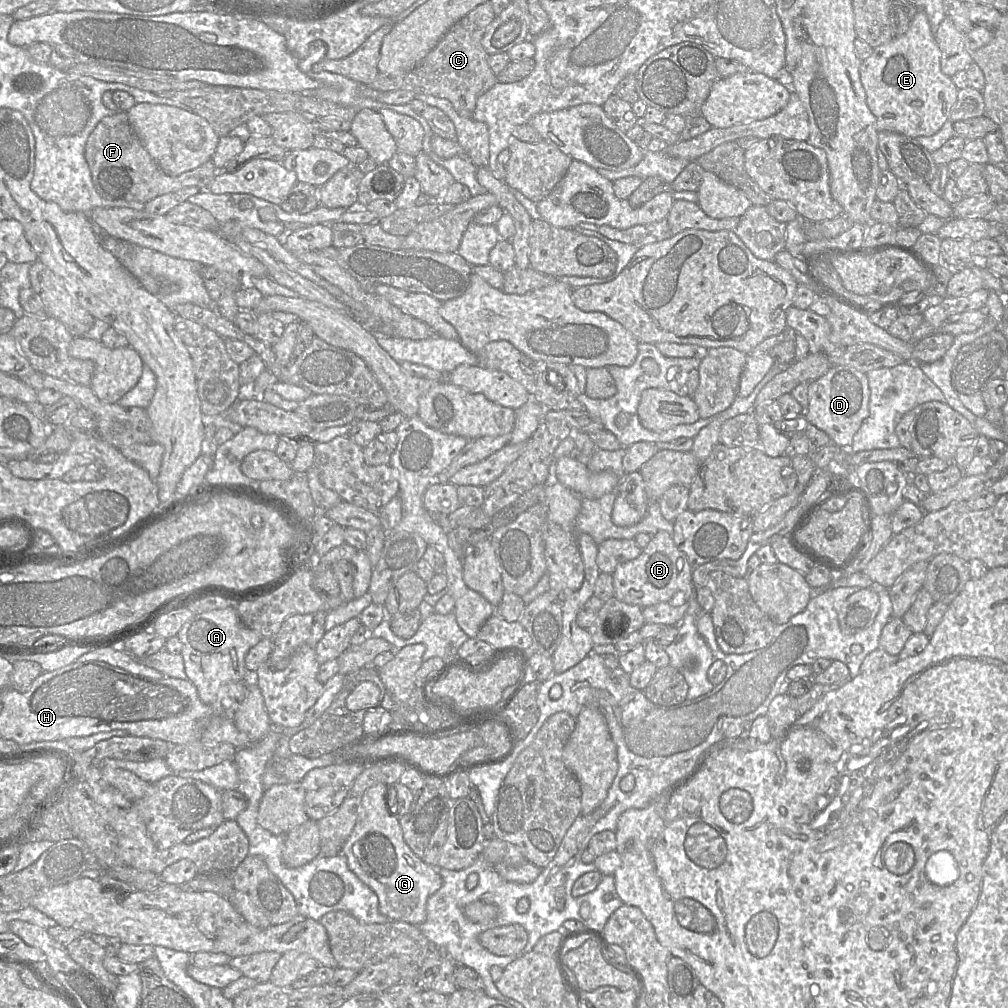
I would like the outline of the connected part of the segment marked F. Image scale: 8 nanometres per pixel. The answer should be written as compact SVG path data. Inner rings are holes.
M118 112L103 118L89 135L85 145L88 163L96 191L106 200L124 200L146 203L153 198L187 187L209 191L218 174L212 160L178 176L166 174L150 156L131 127L127 112Z

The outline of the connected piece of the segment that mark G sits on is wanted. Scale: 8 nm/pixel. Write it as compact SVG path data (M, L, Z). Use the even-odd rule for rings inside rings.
M376 784L364 793L355 826L341 853L346 856L350 870L377 895L382 915L391 921L403 921L419 926L426 920L428 898L440 889L443 881L438 869L425 863L404 841L399 818L391 814L388 808L388 790L388 785Z

